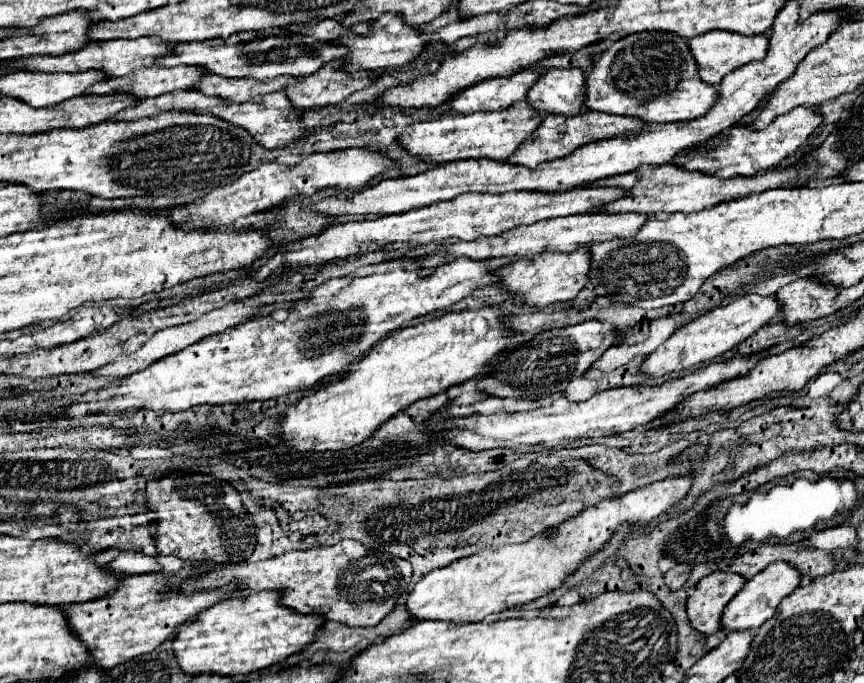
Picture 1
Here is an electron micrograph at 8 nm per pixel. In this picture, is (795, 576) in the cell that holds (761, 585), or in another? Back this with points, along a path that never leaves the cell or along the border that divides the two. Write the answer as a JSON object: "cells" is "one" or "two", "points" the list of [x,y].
{"cells":"one","points":[[762,586]]}

